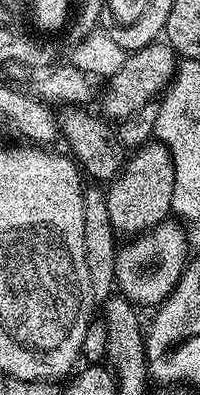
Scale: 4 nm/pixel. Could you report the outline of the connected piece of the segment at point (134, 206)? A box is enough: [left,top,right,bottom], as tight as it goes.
[105,141,174,237]

